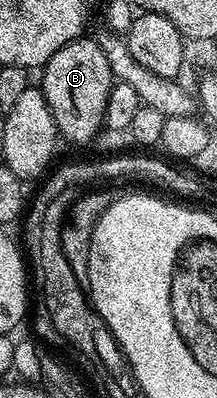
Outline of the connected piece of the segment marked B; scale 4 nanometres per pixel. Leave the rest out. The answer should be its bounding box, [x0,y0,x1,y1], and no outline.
[42,37,114,143]

